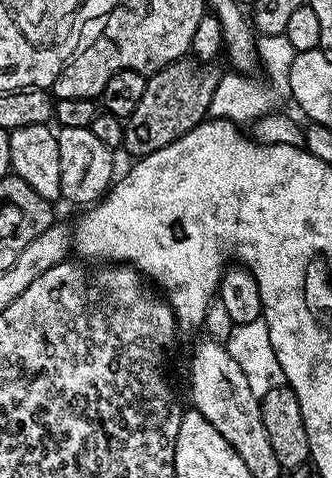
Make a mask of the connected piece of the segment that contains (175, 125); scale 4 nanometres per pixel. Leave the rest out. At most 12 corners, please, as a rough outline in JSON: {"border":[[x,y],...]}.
{"border":[[186,57],[152,72],[124,150],[150,155],[209,115],[222,68]]}

